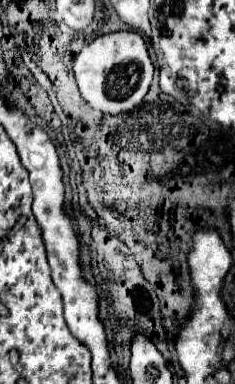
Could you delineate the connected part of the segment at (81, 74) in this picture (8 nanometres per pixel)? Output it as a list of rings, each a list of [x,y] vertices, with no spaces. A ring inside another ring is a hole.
[[[117,31],[95,37],[81,49],[73,63],[73,73],[81,91],[81,97],[101,113],[119,115],[141,105],[153,79],[153,63],[147,53],[147,45],[139,33]]]

